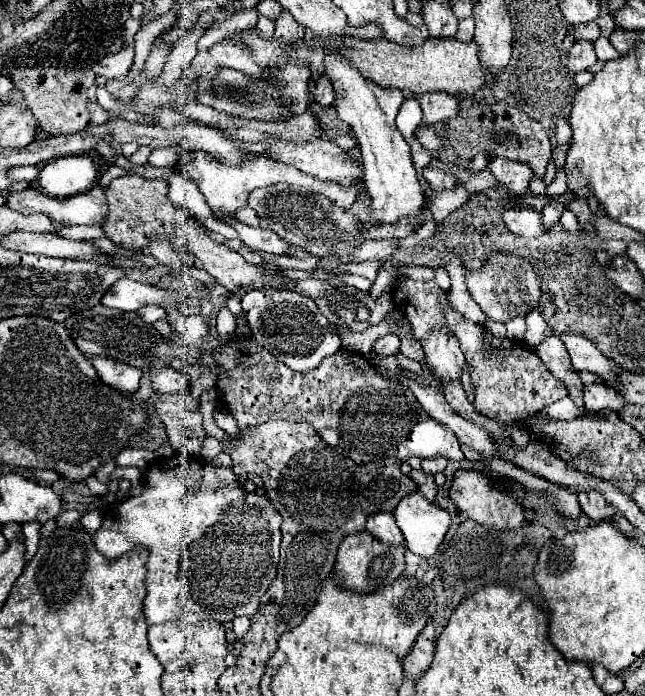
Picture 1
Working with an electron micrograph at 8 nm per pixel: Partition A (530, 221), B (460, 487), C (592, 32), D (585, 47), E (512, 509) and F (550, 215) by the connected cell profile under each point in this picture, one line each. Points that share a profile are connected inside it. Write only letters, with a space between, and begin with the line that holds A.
A
B E
C
D
F

